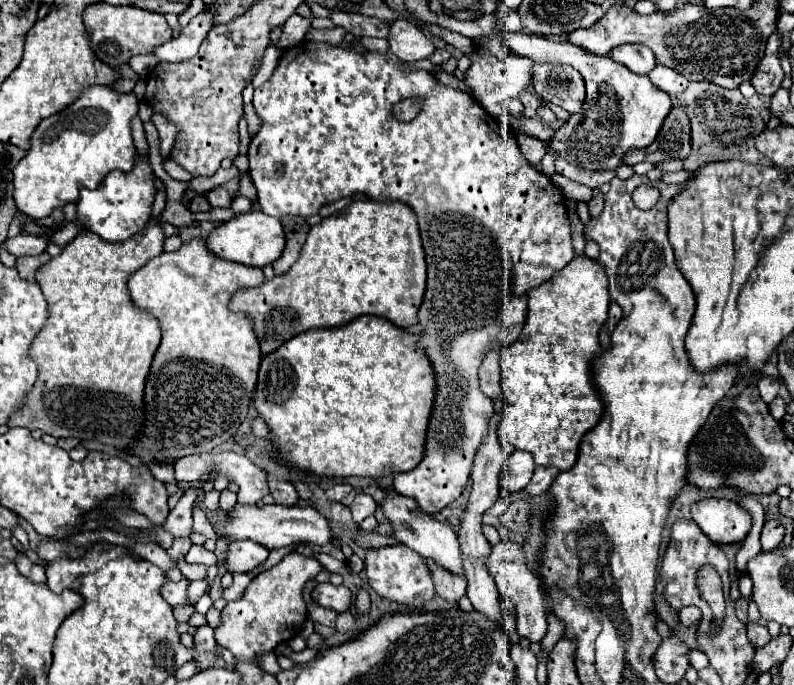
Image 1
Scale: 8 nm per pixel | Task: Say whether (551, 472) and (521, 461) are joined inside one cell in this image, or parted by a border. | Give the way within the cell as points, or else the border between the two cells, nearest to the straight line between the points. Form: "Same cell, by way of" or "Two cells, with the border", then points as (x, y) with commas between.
Two cells, with the border (523, 493), (523, 491), (528, 487), (528, 484), (531, 482), (536, 466)

